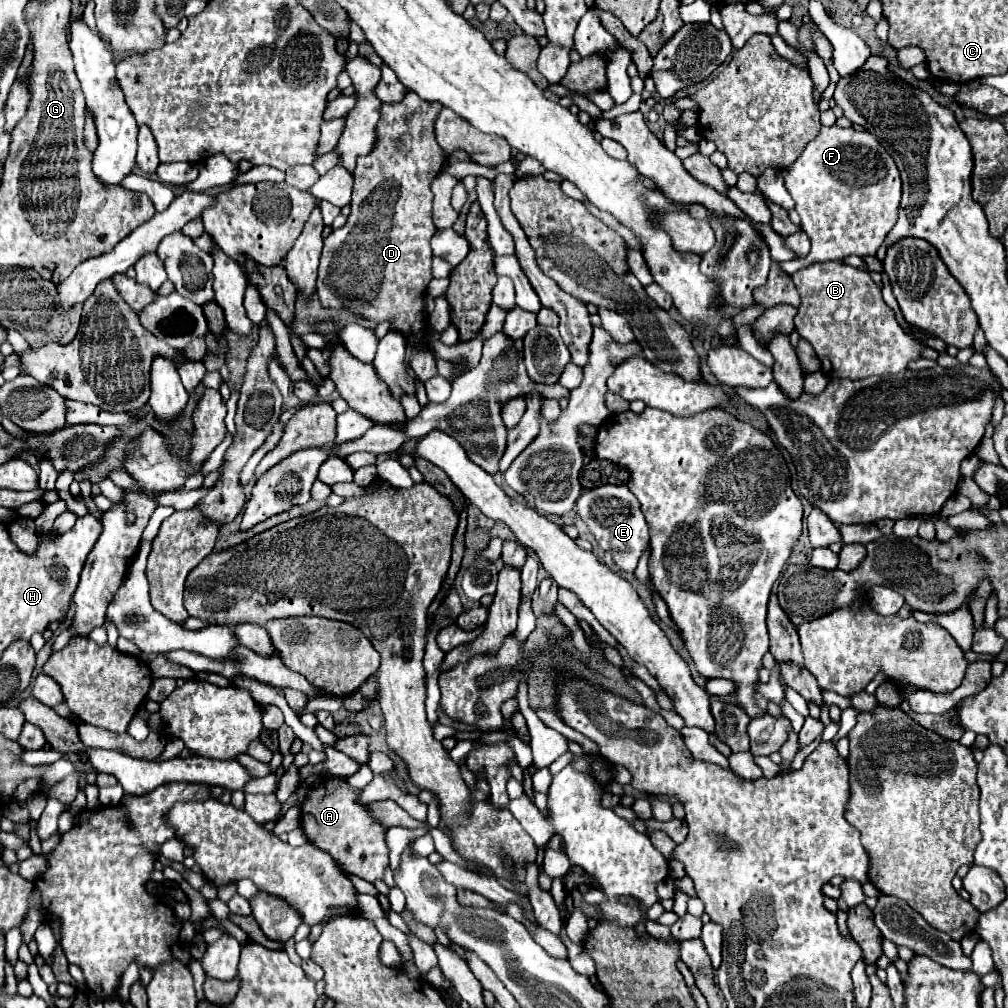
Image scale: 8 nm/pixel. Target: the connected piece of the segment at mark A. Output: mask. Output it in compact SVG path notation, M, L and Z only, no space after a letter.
M343 778L319 780L301 806L301 828L313 846L331 854L333 860L343 864L349 874L375 882L383 878L383 868L389 862L387 846L383 840L385 828L369 816L367 808L359 802L357 796L359 790L351 788Z

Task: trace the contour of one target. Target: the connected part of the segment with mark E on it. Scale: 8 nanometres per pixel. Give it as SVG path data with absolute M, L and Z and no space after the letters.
M599 486L585 488L575 504L577 514L583 518L595 540L607 550L621 570L633 572L643 548L649 544L649 528L641 514L639 500L629 492L627 486Z

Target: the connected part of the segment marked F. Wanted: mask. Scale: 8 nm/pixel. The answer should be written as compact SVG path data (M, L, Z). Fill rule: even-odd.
M821 126L819 134L805 146L799 158L783 170L785 186L795 200L795 210L801 218L801 230L807 232L811 240L811 252L803 260L793 260L791 266L781 266L783 272L797 272L801 266L815 262L837 260L841 262L849 254L875 256L877 248L885 242L887 232L897 222L899 202L901 202L901 176L889 156L889 152L875 140L867 130L841 128L841 126Z

